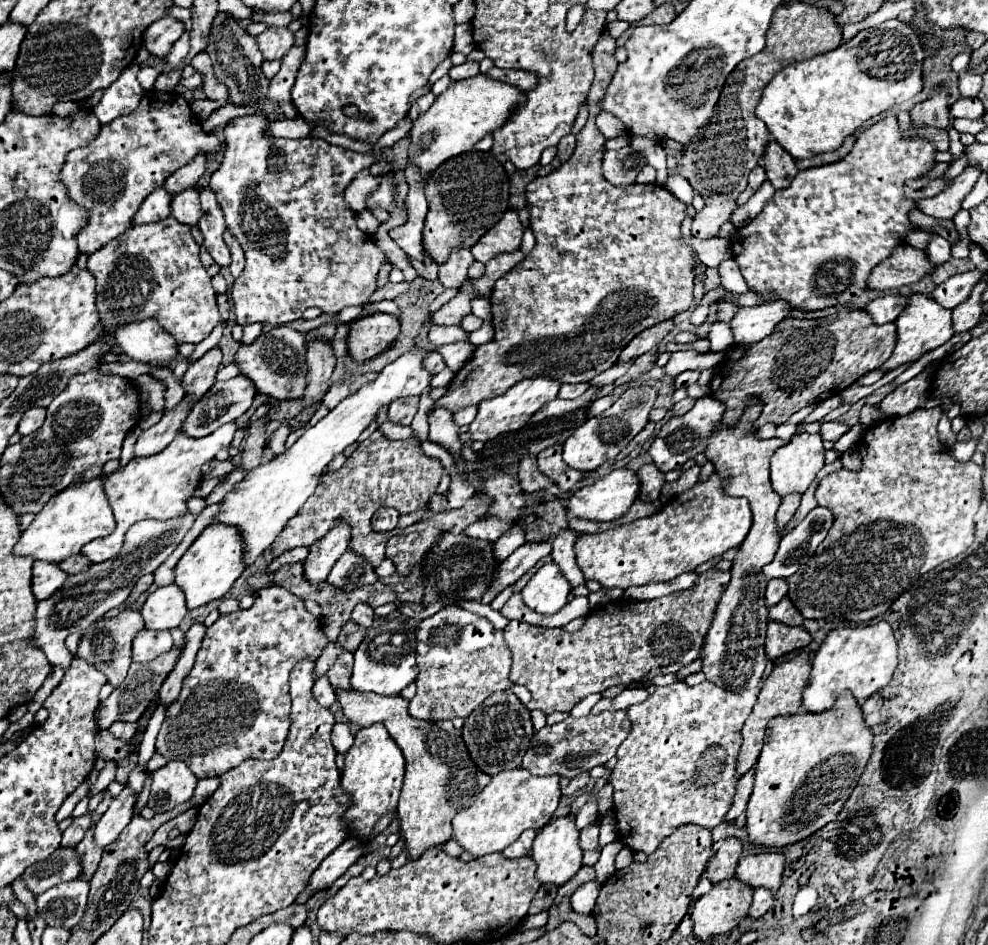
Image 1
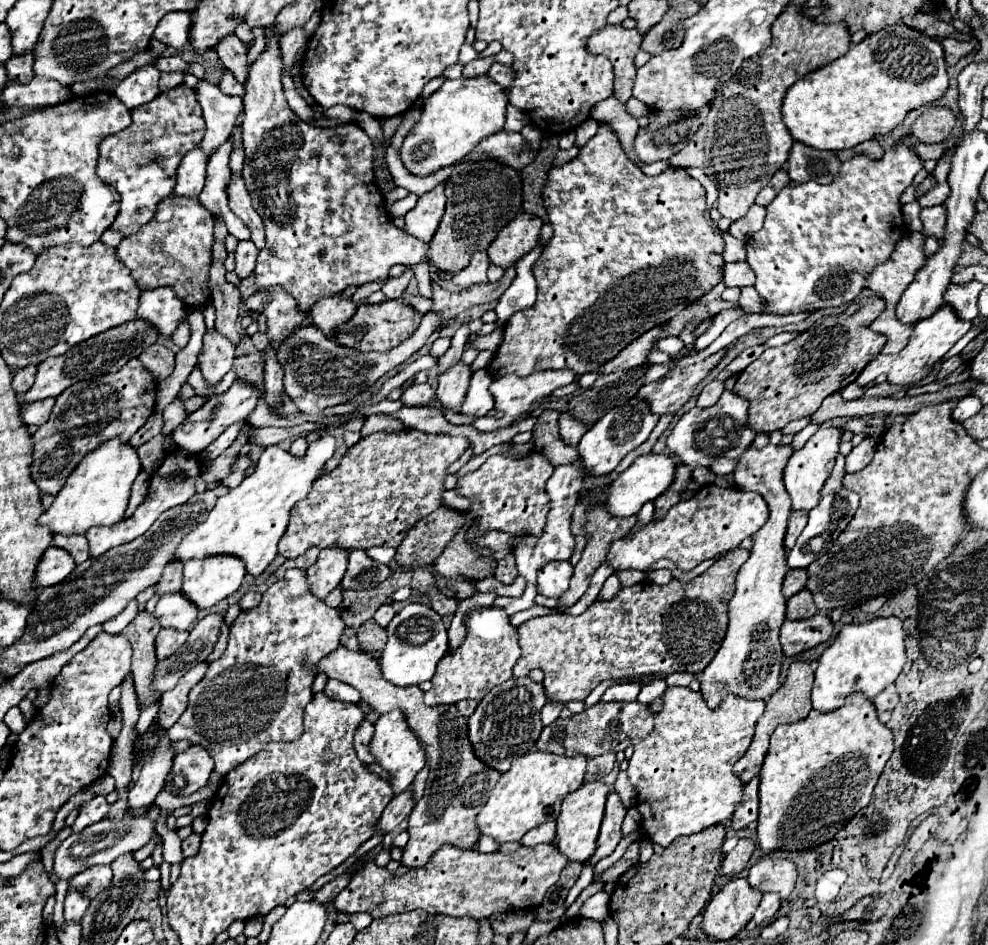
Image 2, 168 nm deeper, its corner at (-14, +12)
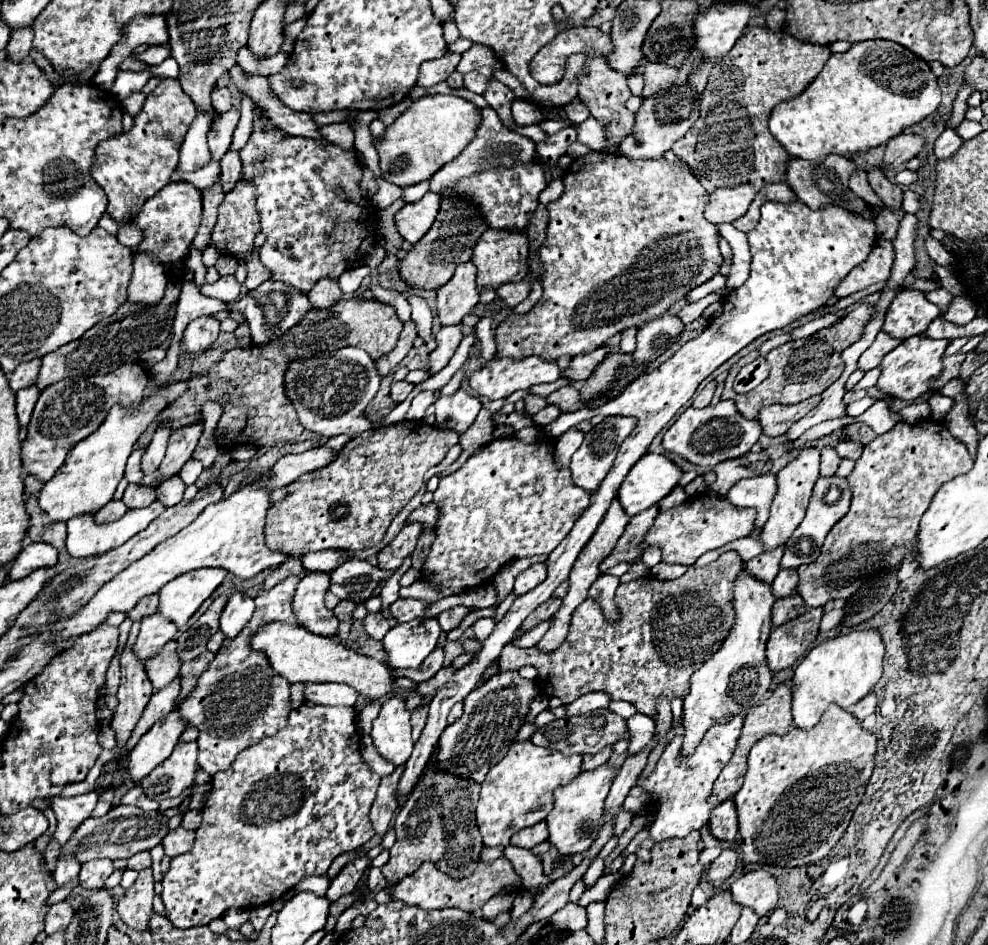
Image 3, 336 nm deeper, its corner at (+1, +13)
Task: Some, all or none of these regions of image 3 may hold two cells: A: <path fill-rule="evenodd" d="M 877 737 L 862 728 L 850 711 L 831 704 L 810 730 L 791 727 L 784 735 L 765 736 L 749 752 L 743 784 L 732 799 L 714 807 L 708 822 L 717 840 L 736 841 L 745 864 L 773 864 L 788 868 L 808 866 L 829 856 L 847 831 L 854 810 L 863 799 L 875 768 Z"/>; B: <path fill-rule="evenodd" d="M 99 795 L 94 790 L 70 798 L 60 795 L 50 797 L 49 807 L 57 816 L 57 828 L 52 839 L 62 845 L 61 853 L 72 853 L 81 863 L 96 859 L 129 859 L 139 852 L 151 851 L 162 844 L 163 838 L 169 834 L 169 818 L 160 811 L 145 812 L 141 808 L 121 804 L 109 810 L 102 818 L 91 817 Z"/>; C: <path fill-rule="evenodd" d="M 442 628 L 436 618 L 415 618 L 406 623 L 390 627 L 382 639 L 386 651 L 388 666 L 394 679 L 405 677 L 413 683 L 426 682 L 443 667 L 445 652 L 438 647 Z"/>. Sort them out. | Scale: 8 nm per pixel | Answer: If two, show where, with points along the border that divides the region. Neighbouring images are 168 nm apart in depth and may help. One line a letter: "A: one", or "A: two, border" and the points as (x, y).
A: two, border (732, 799), (737, 818), (736, 840)
B: two, border (90, 817), (87, 817), (74, 830), (70, 838), (61, 844)
C: two, border (437, 647), (418, 667), (391, 669)

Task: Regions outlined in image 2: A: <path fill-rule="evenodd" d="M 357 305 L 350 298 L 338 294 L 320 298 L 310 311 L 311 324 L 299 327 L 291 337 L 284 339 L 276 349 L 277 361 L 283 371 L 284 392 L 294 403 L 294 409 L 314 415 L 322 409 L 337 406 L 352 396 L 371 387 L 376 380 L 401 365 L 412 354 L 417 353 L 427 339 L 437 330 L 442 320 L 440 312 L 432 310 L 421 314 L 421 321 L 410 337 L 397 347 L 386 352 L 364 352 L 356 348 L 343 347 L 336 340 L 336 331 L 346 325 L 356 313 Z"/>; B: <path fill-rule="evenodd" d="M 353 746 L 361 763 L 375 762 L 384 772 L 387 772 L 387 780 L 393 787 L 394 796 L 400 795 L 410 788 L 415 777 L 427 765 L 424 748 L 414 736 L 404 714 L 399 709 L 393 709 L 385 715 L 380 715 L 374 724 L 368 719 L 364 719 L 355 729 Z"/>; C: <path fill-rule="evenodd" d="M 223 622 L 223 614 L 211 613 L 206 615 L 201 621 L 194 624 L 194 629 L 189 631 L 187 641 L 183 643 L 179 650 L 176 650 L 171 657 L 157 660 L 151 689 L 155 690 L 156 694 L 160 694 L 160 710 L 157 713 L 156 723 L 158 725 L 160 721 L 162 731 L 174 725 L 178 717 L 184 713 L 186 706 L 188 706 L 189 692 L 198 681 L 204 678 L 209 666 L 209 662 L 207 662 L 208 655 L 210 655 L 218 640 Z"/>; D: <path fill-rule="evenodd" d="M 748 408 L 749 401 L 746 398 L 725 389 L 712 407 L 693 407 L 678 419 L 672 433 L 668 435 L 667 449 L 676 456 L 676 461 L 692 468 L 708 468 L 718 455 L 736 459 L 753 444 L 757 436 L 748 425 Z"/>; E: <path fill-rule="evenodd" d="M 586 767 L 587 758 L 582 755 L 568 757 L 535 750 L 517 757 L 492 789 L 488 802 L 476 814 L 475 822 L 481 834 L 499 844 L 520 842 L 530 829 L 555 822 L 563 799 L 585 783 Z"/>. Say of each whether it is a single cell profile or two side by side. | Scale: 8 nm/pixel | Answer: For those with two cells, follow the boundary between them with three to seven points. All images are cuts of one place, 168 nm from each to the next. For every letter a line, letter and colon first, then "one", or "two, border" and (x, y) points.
A: two, border (311, 324), (314, 324), (322, 332), (335, 340)
B: two, border (374, 724), (368, 749), (375, 761)
C: two, border (206, 660), (204, 659), (192, 666), (171, 688), (160, 696)
D: one
E: one

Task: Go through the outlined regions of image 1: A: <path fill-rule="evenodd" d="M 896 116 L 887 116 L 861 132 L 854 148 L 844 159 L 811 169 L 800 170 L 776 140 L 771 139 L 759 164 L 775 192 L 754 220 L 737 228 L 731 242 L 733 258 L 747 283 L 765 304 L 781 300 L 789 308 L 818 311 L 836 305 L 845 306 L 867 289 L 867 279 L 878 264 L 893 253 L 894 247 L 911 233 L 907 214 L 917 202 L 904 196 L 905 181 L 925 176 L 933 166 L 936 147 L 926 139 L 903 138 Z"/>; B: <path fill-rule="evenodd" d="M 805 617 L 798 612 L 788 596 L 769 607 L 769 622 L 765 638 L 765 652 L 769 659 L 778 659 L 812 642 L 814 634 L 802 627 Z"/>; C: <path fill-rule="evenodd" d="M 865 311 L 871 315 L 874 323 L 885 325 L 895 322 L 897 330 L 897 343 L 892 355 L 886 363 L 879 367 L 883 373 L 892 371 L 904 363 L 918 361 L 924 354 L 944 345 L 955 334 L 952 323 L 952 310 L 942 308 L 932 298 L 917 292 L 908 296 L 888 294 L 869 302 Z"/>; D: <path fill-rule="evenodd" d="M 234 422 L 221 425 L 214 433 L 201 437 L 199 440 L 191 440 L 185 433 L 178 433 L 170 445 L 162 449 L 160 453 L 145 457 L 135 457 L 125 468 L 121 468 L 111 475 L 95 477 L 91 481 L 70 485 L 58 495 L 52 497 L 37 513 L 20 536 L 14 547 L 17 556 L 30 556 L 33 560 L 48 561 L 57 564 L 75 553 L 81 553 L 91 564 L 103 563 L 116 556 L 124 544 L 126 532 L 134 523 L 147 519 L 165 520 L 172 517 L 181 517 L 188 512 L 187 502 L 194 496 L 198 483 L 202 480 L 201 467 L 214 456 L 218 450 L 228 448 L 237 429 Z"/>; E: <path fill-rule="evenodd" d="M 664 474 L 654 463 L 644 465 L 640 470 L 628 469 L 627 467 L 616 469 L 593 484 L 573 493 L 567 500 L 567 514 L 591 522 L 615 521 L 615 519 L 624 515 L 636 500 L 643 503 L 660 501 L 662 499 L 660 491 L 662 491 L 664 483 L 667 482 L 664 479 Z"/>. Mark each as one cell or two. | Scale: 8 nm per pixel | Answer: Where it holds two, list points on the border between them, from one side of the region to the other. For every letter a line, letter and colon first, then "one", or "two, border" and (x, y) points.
A: two, border (801, 170), (787, 186), (775, 190)
B: two, border (769, 621), (773, 620), (786, 625), (801, 626)
C: two, border (909, 297), (908, 306), (897, 317), (896, 322)
D: two, border (103, 476), (103, 489), (112, 509), (115, 524), (110, 534), (91, 540), (80, 552)
E: two, border (637, 470), (636, 472), (640, 479), (639, 499)

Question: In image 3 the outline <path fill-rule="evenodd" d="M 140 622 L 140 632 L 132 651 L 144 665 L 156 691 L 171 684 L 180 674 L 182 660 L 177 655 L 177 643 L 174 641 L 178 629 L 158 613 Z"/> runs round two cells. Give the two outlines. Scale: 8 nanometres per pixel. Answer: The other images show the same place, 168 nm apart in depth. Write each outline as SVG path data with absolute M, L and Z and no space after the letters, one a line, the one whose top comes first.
M158 613L145 617L140 622L140 632L132 651L140 664L144 665L161 653L165 645L174 641L178 629L173 622L168 622Z
M170 641L161 653L144 664L145 673L151 681L154 691L171 684L177 675L180 674L182 660L177 655L176 641Z

